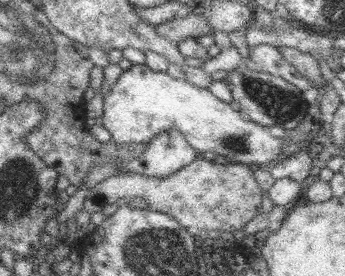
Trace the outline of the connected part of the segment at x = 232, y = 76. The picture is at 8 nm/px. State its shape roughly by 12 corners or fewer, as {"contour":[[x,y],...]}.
{"contour":[[266,72],[225,74],[241,116],[285,133],[305,116],[302,92]]}

